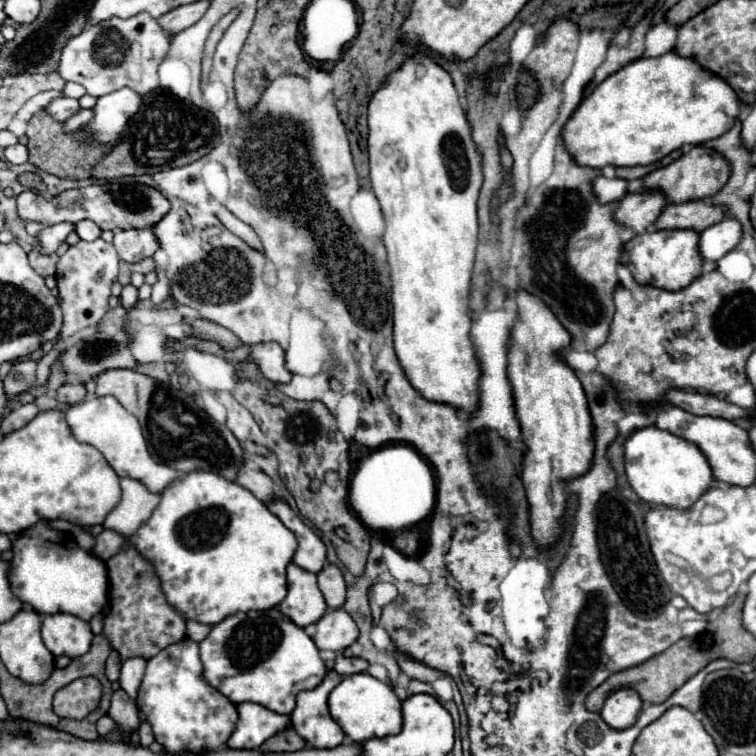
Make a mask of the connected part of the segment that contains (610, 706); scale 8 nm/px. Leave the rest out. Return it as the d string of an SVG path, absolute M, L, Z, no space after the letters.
M633 688L615 690L601 708L601 718L617 730L629 728L635 724L641 710L641 696Z

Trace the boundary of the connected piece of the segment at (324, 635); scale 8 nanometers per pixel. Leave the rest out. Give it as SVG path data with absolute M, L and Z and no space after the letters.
M331 610L317 622L315 644L319 650L345 650L359 636L359 628L345 610Z

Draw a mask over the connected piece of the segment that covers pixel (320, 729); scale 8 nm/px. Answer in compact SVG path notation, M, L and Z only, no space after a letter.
M331 670L317 688L303 690L297 694L297 706L291 714L291 726L313 748L335 748L345 738L345 732L339 728L339 724L335 724L327 708L329 692L341 680L343 676Z

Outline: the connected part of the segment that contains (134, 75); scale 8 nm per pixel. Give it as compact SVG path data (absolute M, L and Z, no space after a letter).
M147 14L131 18L109 18L97 26L87 26L79 36L71 38L61 52L57 72L63 80L81 84L87 94L103 96L119 88L131 88L139 96L159 86L157 68L169 50L169 36L159 28L157 20Z

